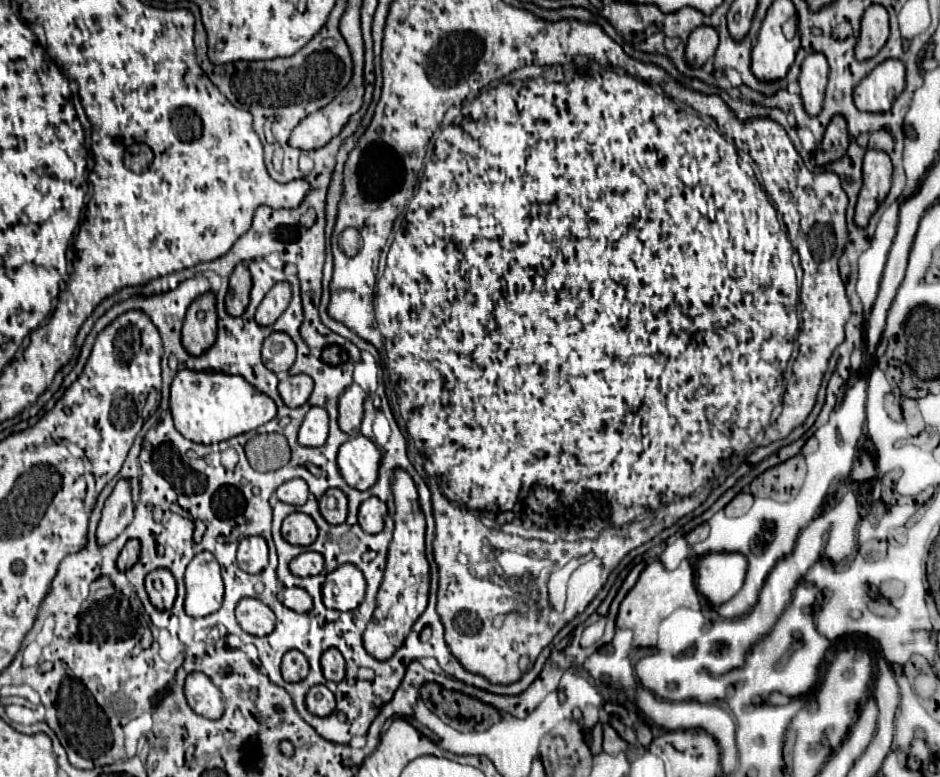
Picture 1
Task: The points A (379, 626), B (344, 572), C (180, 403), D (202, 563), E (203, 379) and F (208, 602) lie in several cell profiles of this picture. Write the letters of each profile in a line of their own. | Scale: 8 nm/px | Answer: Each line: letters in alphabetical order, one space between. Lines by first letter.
A
B
C E
D F

